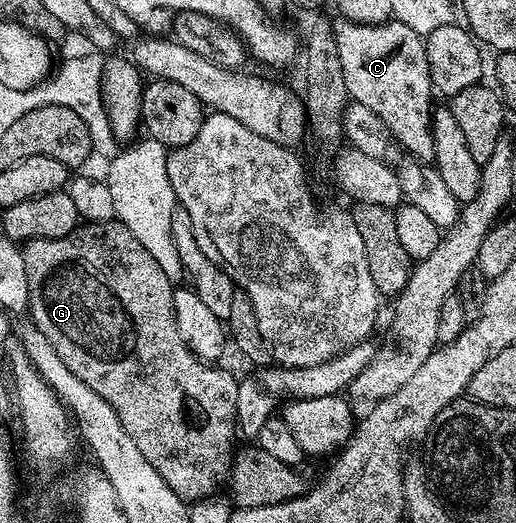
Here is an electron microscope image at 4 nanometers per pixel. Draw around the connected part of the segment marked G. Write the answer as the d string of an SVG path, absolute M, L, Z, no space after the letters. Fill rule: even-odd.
M109 221L109 222L85 222L83 225L77 226L75 231L71 231L66 237L58 237L57 239L29 239L23 244L22 254L24 257L24 264L26 265L26 281L28 282L28 309L27 314L30 316L30 322L34 324L38 329L42 331L43 336L50 341L50 344L54 347L54 352L58 353L58 357L66 363L67 369L70 369L70 373L74 373L78 377L79 381L84 381L90 389L94 389L95 393L98 393L99 397L110 403L114 411L118 415L118 421L122 423L126 431L134 439L138 449L142 451L146 459L149 461L150 465L156 467L158 473L161 477L166 480L170 489L174 491L182 500L192 501L192 499L204 499L207 500L209 496L213 494L212 490L216 487L216 479L220 479L228 471L228 462L232 459L232 438L236 439L237 425L236 425L236 406L238 405L238 389L239 382L237 377L231 375L228 371L223 371L222 368L216 367L220 365L213 365L211 362L205 361L198 358L190 348L186 345L186 341L182 337L182 333L178 329L178 321L176 320L176 291L174 290L174 284L168 280L166 273L162 273L162 268L158 266L157 261L151 257L150 253L146 251L135 240L135 237L127 229L126 225L120 223L119 221Z

